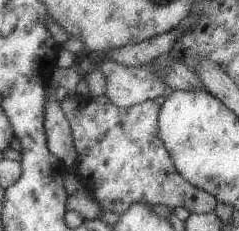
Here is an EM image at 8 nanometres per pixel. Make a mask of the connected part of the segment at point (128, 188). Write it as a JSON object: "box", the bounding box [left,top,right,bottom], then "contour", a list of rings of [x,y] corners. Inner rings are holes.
{"box":[60,93,217,214],"contour":[[[74,93],[64,96],[60,107],[71,127],[73,146],[77,153],[77,164],[72,171],[100,207],[123,213],[130,204],[138,202],[150,207],[154,204],[166,205],[172,210],[182,206],[190,214],[207,214],[213,211],[217,202],[214,196],[194,187],[176,171],[169,153],[160,141],[157,130],[158,104],[146,101],[123,108],[112,103],[95,103],[92,98],[81,98]]]}

